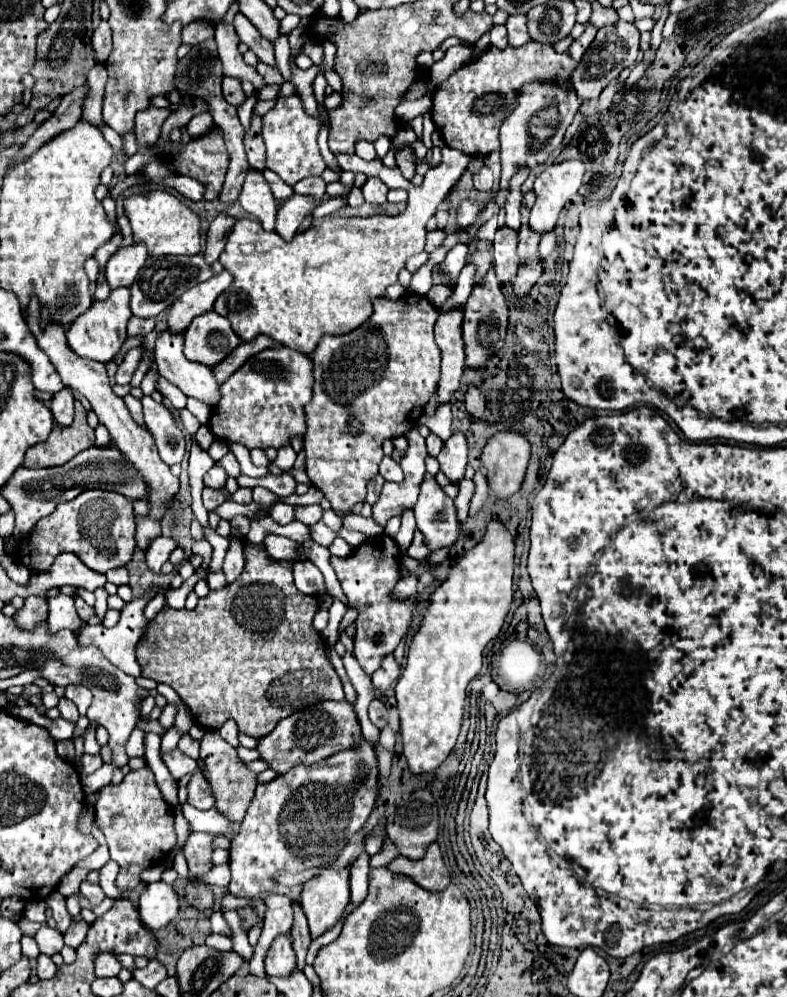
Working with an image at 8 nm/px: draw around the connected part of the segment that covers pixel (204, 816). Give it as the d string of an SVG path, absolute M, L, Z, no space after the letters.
M184 803L182 805L182 815L188 821L190 829L196 831L208 831L208 833L222 833L230 829L230 821L218 811L218 809L208 809L208 811L198 811L192 805Z

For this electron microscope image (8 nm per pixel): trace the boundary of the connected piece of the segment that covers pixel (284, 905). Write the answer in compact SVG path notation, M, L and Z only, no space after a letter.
M270 893L264 899L266 903L266 913L264 913L264 929L260 935L258 945L254 947L254 959L250 961L248 969L252 975L256 977L266 977L264 971L264 957L272 945L272 939L276 935L288 933L290 925L292 925L292 901L286 895L278 895L278 893Z

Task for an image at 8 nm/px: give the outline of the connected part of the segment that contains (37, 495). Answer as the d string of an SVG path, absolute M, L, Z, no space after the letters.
M90 447L78 457L70 459L66 465L50 467L50 469L18 469L14 477L6 483L6 489L2 489L2 497L12 505L12 511L16 515L16 527L14 527L14 539L24 539L30 535L34 525L50 515L56 505L70 501L78 497L86 489L102 489L102 491L114 491L120 495L126 495L128 499L136 501L138 497L146 499L146 485L142 485L142 477L134 473L134 467L124 461L122 453L118 449L98 449Z

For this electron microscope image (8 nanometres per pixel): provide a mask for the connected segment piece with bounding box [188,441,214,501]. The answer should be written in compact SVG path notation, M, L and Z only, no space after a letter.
M194 441L192 449L190 449L190 463L188 463L188 475L190 475L190 487L192 487L194 501L200 501L200 495L202 495L202 489L204 489L202 477L212 465L214 465L212 457L206 451L202 451Z

